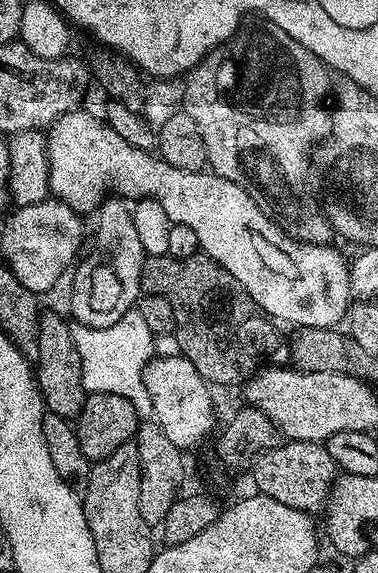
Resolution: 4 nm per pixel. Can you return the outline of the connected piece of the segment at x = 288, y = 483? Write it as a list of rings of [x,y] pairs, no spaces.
[[[283,441],[258,454],[252,462],[253,470],[257,493],[280,500],[289,508],[307,512],[321,511],[327,505],[336,477],[332,456],[328,456],[321,442]]]

